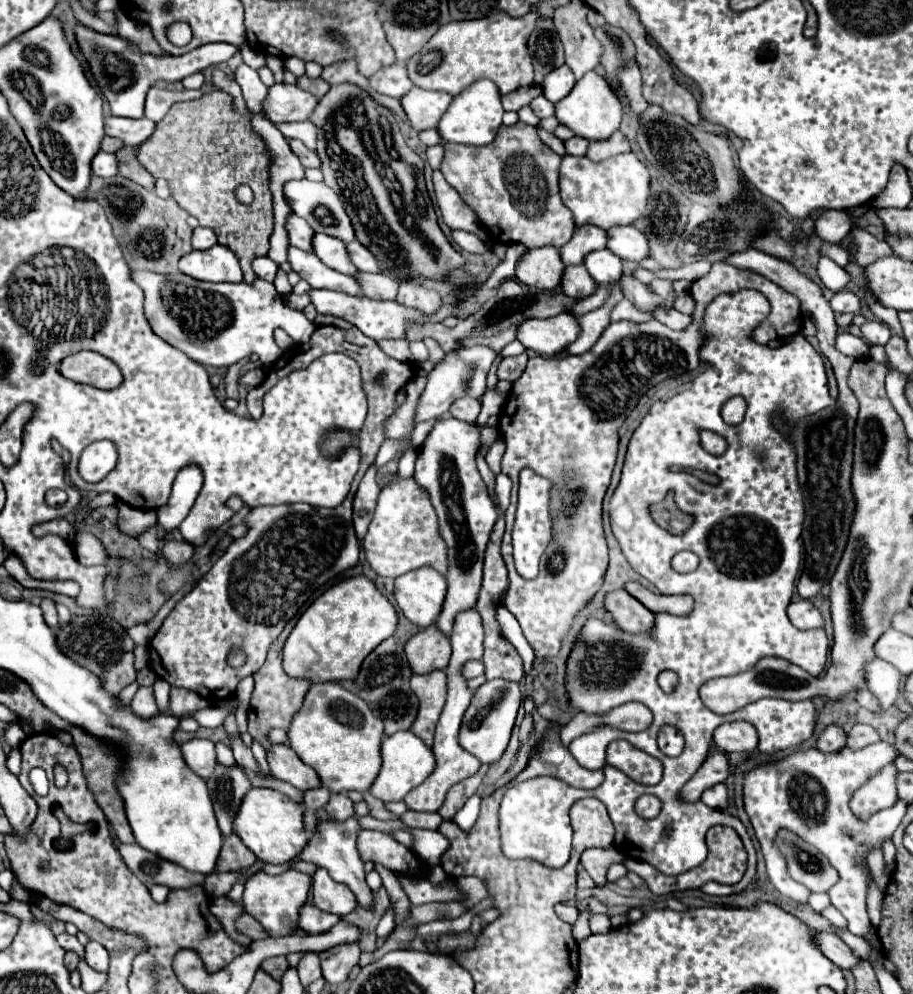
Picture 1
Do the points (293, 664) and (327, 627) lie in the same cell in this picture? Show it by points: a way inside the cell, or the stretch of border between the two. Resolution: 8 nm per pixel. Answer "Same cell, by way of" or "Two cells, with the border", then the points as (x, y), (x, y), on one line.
Same cell, by way of (302, 640)

